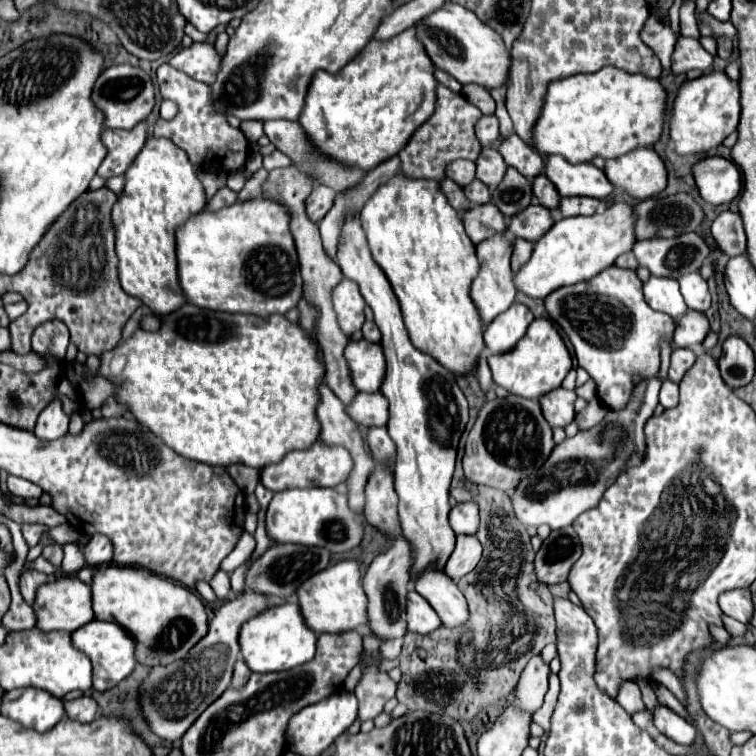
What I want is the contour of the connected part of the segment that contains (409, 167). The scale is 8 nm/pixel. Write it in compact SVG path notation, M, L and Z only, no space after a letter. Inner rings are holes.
M439 83L437 85L435 113L429 117L429 121L425 121L411 135L411 139L399 153L405 173L409 173L409 177L425 177L425 179L443 181L445 169L449 163L453 163L457 159L477 161L477 157L481 153L481 145L475 137L473 127L481 119L481 115L483 113L473 103L469 103L461 93L455 93Z

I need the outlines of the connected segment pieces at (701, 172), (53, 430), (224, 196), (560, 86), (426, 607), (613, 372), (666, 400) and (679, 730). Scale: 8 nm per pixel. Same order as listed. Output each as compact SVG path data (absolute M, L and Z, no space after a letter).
M705 157L693 167L695 183L703 201L711 205L731 203L741 191L741 173L733 161Z
M53 401L53 405L49 405L41 411L41 417L39 417L33 433L39 439L55 441L55 439L59 439L61 435L67 433L67 425L69 425L69 417L65 417L61 403Z
M221 187L221 189L213 195L213 199L207 201L205 209L207 209L207 211L217 211L217 209L221 209L221 207L233 205L235 201L237 201L237 193L231 191L231 189L227 189L227 187Z
M603 67L597 73L549 83L541 113L531 129L531 141L541 155L561 155L569 163L591 161L593 157L613 159L637 147L653 145L661 135L663 113L665 91L657 79Z
M409 591L407 601L407 631L427 635L441 627L441 619L435 613L435 609L423 599L417 591Z
M609 267L597 275L597 293L595 293L595 281L583 281L569 287L561 287L553 291L549 297L545 297L545 309L549 317L565 331L569 337L579 367L583 367L591 379L597 383L597 397L609 407L609 409L621 409L625 401L629 401L633 391L633 373L639 373L641 377L651 377L659 371L659 341L661 337L673 337L675 323L669 315L653 311L645 299L643 299L643 283L631 269L619 269Z
M665 381L663 387L661 387L661 393L659 393L659 403L665 407L665 409L671 409L675 407L679 401L679 385L673 383L673 381Z
M659 703L653 709L653 723L663 735L667 735L669 739L683 743L683 745L691 743L697 737L697 731L691 723L687 723L681 715L677 715L675 711L671 711L669 707L659 705Z

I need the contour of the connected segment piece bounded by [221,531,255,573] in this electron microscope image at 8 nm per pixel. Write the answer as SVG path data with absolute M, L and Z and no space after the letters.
M243 531L243 535L239 537L235 549L233 549L225 559L223 559L221 569L225 569L227 573L233 573L239 565L243 565L243 563L251 557L253 551L255 551L255 539L253 539L251 533Z

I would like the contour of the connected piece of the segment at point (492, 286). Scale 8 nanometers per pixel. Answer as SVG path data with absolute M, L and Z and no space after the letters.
M493 237L493 241L483 241L481 245L477 245L477 257L479 257L481 269L471 283L471 299L477 305L483 327L487 327L497 315L501 315L513 305L517 295L517 289L513 289L513 271L509 265L511 241L507 237L505 241L501 241L501 237Z

